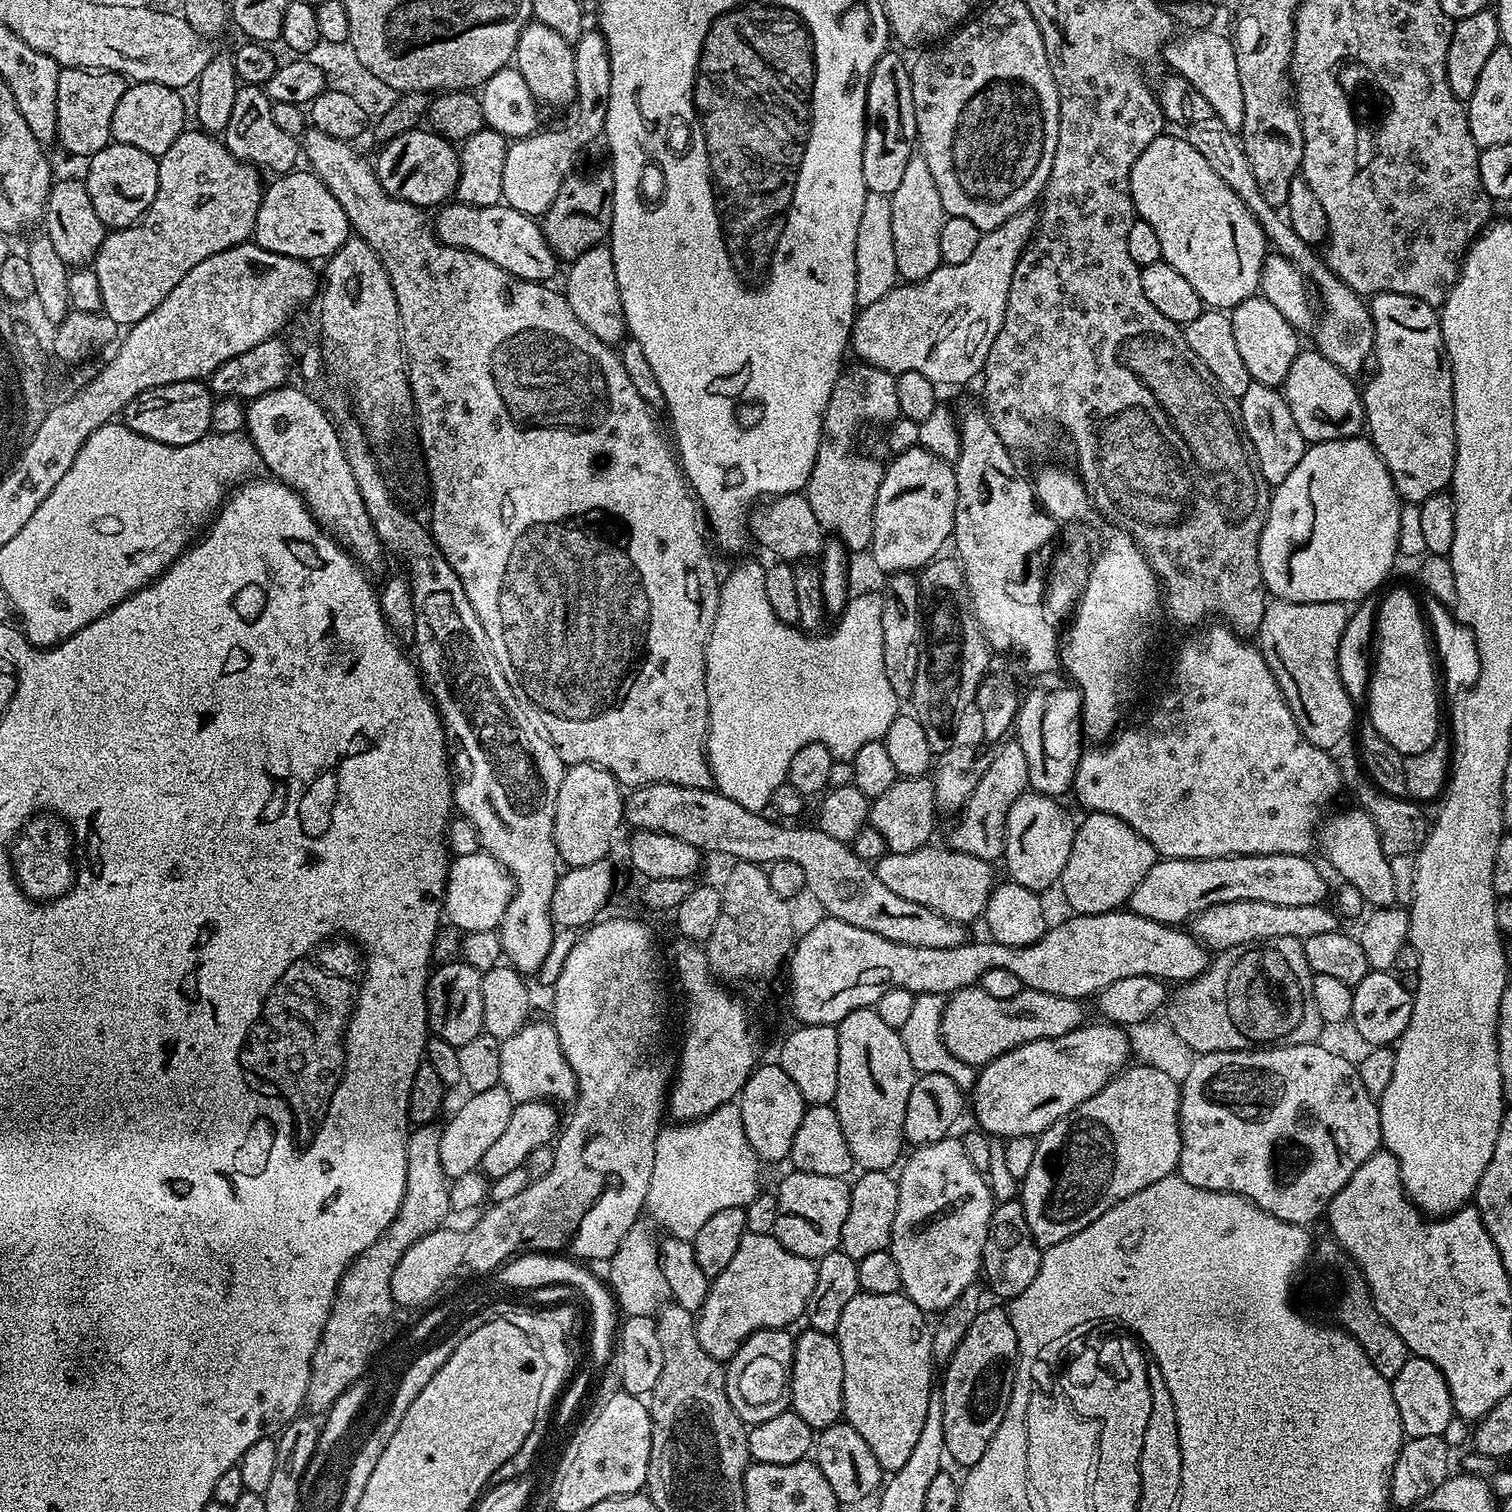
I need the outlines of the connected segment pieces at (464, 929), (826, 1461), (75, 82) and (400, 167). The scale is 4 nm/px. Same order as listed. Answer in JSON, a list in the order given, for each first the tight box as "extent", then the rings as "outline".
[{"extent":[444,851,512,933],"outline":[[[478,851],[474,854],[455,857],[448,865],[448,880],[444,884],[444,911],[447,923],[460,929],[461,933],[477,932],[478,930],[497,931],[506,914],[506,906],[510,906],[512,897],[512,875],[498,863],[489,852]]]},{"extent":[814,1422,885,1505],"outline":[[[847,1422],[828,1424],[817,1431],[814,1436],[814,1462],[822,1470],[826,1482],[830,1482],[830,1490],[834,1490],[834,1498],[841,1505],[860,1504],[867,1496],[875,1497],[881,1491],[885,1472],[878,1466],[878,1458],[874,1458],[870,1446],[854,1426]]]},{"extent":[56,68,129,158],"outline":[[[61,68],[58,74],[58,122],[56,140],[72,156],[90,158],[112,140],[112,119],[118,98],[127,90],[129,81],[117,72],[90,68]]]},{"extent":[378,130,460,210],"outline":[[[413,130],[395,136],[379,151],[378,175],[386,194],[425,210],[435,209],[455,197],[460,177],[460,153],[453,141],[446,140],[431,130]]]}]

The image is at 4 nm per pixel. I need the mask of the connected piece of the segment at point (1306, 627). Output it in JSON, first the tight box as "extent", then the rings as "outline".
{"extent":[1258,599,1354,750],"outline":[[[1273,599],[1264,609],[1264,617],[1260,623],[1260,631],[1258,633],[1258,647],[1260,653],[1262,653],[1264,660],[1270,666],[1270,670],[1274,674],[1274,678],[1278,682],[1278,686],[1282,690],[1286,702],[1290,706],[1292,716],[1298,722],[1300,733],[1302,733],[1311,744],[1325,750],[1333,750],[1332,748],[1338,747],[1339,744],[1347,738],[1348,731],[1352,728],[1352,705],[1354,705],[1354,700],[1351,696],[1348,696],[1347,690],[1342,684],[1342,678],[1339,677],[1338,666],[1339,643],[1342,639],[1342,632],[1346,628],[1349,613],[1349,609],[1338,602],[1290,602],[1289,600]]]}

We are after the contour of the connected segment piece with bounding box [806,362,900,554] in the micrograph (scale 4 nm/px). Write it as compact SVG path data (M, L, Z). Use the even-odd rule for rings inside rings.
M863 362L853 363L841 371L840 377L834 382L834 390L830 390L830 402L826 402L826 414L820 431L818 454L814 458L814 470L808 479L806 495L814 515L818 518L825 533L834 534L849 553L864 554L871 549L874 534L874 502L878 502L878 486L882 486L885 465L879 464L872 456L856 449L856 435L867 424L891 425L900 416L898 406L898 390L896 376L893 373L876 368Z

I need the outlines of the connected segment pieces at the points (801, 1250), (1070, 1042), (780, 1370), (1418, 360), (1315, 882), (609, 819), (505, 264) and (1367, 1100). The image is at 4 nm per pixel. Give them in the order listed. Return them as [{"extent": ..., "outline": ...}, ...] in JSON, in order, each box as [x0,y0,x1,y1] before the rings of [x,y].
[{"extent":[772,1171,852,1262],"outline":[[[789,1171],[789,1176],[775,1189],[777,1198],[776,1221],[772,1226],[776,1240],[794,1254],[813,1262],[820,1257],[837,1251],[842,1238],[842,1225],[850,1210],[852,1185],[843,1176],[806,1174]]]},{"extent":[970,1022,1130,1138],"outline":[[[1112,1022],[1088,1024],[1085,1028],[1073,1027],[1058,1038],[1035,1040],[1023,1044],[1021,1048],[1010,1050],[989,1064],[979,1069],[980,1077],[976,1080],[976,1089],[970,1092],[970,1112],[976,1115],[979,1131],[991,1134],[996,1138],[1009,1136],[1039,1137],[1054,1122],[1058,1122],[1070,1110],[1074,1110],[1082,1102],[1094,1098],[1098,1090],[1102,1090],[1129,1063],[1130,1051],[1128,1033],[1123,1027],[1115,1028]]]},{"extent":[724,1328,796,1425],"outline":[[[788,1328],[758,1330],[727,1361],[724,1377],[730,1406],[745,1425],[761,1424],[789,1411],[792,1398],[792,1367],[796,1341]]]},{"extent":[1362,292,1456,504],"outline":[[[1377,292],[1371,297],[1370,307],[1376,335],[1376,373],[1362,388],[1366,432],[1376,447],[1376,453],[1388,467],[1401,501],[1421,504],[1435,492],[1443,492],[1451,485],[1456,461],[1452,369],[1446,363],[1440,314],[1433,305],[1422,302],[1417,296],[1393,292]]]},{"extent":[1127,854,1328,926],"outline":[[[1266,854],[1265,856],[1215,856],[1205,860],[1157,859],[1150,874],[1138,882],[1127,907],[1142,918],[1173,926],[1191,921],[1202,910],[1222,902],[1253,900],[1274,902],[1274,906],[1324,904],[1328,884],[1308,856]]]},{"extent":[554,764,625,868],"outline":[[[573,764],[565,771],[562,786],[558,786],[558,802],[554,810],[554,842],[557,857],[563,863],[565,860],[568,868],[590,866],[590,862],[598,862],[609,855],[612,839],[624,820],[625,799],[621,784],[614,778],[614,774],[610,774],[605,768],[593,764]]]},{"extent":[434,202,558,282],"outline":[[[448,202],[436,214],[436,220],[434,216],[436,238],[446,246],[470,250],[494,262],[518,280],[548,282],[556,272],[558,258],[546,242],[543,227],[533,217],[512,209],[505,202],[494,206],[470,206]]]},{"extent":[1179,1042,1382,1226],"outline":[[[1317,1042],[1197,1055],[1190,1074],[1179,1085],[1179,1176],[1190,1186],[1245,1196],[1282,1222],[1312,1226],[1319,1216],[1321,1219],[1334,1194],[1382,1144],[1380,1106],[1377,1097],[1362,1086],[1359,1067],[1322,1045]]]}]

